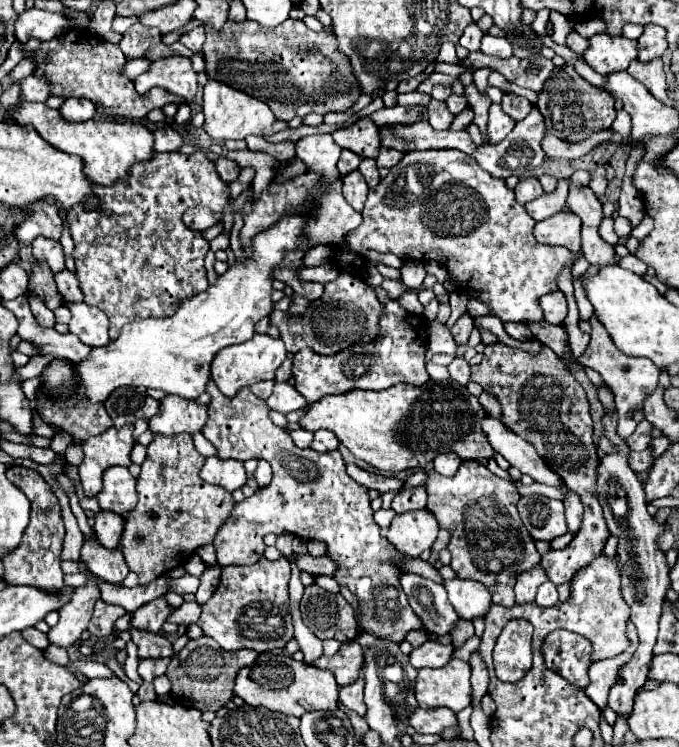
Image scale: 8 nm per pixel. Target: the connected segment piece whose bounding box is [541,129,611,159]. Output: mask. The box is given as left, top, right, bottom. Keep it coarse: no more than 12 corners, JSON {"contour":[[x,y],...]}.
{"contour":[[609,131],[579,143],[557,139],[545,133],[541,147],[551,159],[583,157],[601,141],[611,139]]}

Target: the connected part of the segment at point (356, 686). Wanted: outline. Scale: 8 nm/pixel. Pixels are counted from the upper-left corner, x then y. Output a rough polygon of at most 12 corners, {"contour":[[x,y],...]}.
{"contour":[[363,669],[355,683],[339,691],[339,701],[347,709],[365,715]]}

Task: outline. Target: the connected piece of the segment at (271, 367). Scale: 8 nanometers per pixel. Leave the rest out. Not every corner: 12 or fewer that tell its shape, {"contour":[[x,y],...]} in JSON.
{"contour":[[255,333],[219,351],[211,377],[223,395],[275,379],[281,337]]}

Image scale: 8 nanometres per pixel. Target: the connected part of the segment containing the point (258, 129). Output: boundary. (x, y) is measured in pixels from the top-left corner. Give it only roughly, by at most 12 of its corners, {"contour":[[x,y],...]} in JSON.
{"contour":[[215,79],[203,129],[219,143],[289,128],[263,101]]}

